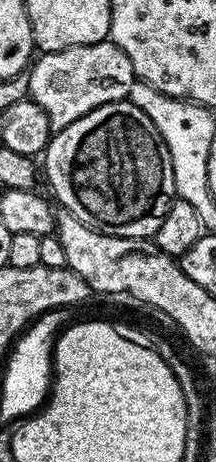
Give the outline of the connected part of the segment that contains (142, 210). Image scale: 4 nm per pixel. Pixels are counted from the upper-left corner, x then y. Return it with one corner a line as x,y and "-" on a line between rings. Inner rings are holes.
128,99
117,101
116,103
104,103
104,107
96,107
92,111
88,111
88,115
84,115
72,123
68,123
68,127
57,130
46,145
44,160
46,160
46,169
44,165
44,181
50,184
50,189
54,192
55,198
53,197
53,200
59,206
62,204
61,208
65,212
76,215
76,219
80,219
80,223
84,223
104,235
136,237
139,239
153,238
154,233
160,227
160,223
164,223
164,215
168,215
168,207
176,199
172,155
166,149
166,144
160,135
160,131
156,131
156,123
152,123
152,119
148,119
148,115
144,115
144,111
140,111
140,107
136,107

